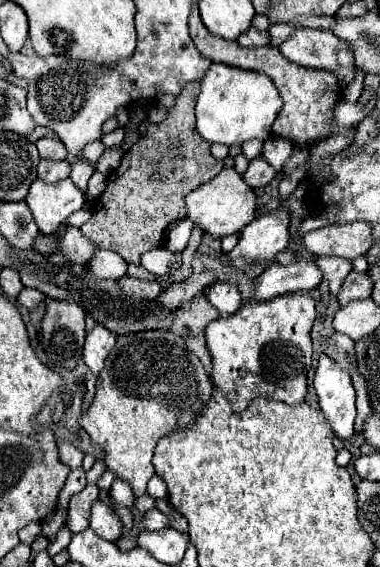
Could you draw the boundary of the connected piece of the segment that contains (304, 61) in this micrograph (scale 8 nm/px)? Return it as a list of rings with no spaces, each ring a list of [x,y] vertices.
[[[299,27],[293,37],[281,43],[279,51],[285,59],[297,65],[327,69],[335,73],[343,85],[349,85],[355,77],[351,49],[329,29]]]

